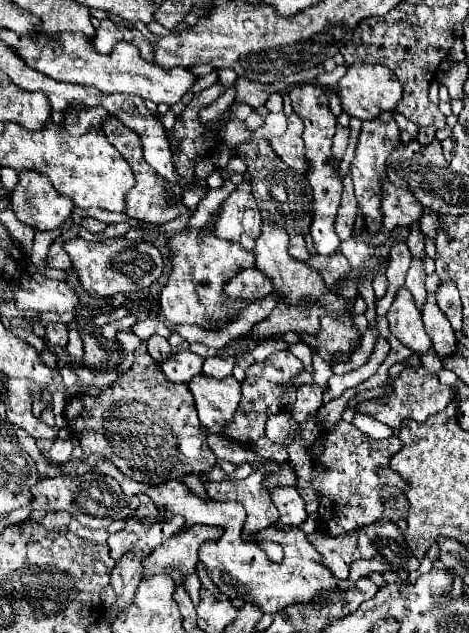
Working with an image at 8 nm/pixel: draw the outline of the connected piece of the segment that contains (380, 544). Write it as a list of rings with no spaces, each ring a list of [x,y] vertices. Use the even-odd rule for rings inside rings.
[[[380,520],[376,524],[370,524],[370,526],[362,526],[362,528],[356,528],[352,532],[346,532],[346,534],[340,534],[340,536],[328,536],[328,532],[324,528],[316,528],[314,532],[306,534],[306,540],[322,554],[322,564],[324,566],[330,566],[332,574],[340,580],[344,580],[348,576],[348,570],[350,570],[350,564],[354,560],[378,560],[378,562],[388,562],[392,566],[394,572],[400,574],[400,578],[408,578],[410,572],[418,570],[420,562],[414,558],[414,554],[408,550],[406,542],[404,542],[404,536],[400,532],[400,528],[394,524],[394,522],[388,522],[388,520]]]

